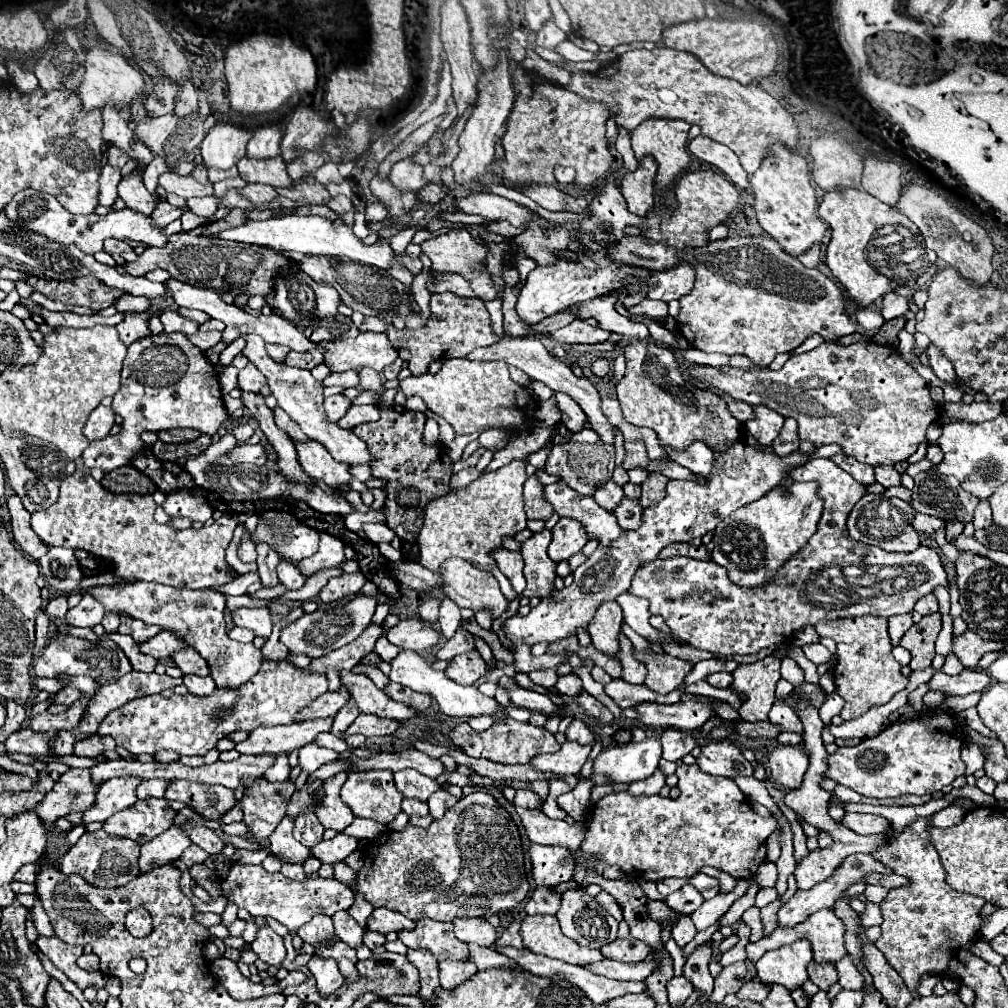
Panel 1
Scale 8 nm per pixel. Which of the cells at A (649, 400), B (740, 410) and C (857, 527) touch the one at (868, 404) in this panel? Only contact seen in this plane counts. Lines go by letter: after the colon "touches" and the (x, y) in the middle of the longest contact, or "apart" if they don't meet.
A: touches (701, 387)
B: touches (741, 400)
C: apart

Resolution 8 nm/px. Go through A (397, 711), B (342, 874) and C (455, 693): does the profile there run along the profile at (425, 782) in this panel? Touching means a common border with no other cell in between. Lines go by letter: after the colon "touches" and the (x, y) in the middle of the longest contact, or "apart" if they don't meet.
A: apart
B: apart
C: apart

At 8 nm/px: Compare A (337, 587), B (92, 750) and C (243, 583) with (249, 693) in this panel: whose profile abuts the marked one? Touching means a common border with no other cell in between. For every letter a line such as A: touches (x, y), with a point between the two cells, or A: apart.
A: apart
B: touches (109, 736)
C: apart

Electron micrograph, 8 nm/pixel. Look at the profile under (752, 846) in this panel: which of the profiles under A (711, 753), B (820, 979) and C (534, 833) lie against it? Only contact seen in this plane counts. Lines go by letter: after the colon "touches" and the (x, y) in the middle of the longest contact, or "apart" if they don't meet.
A: touches (711, 774)
B: apart
C: touches (584, 836)

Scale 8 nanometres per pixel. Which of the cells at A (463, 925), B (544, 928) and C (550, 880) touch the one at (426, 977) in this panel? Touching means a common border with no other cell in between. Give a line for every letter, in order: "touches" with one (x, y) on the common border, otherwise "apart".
A: apart
B: apart
C: apart

